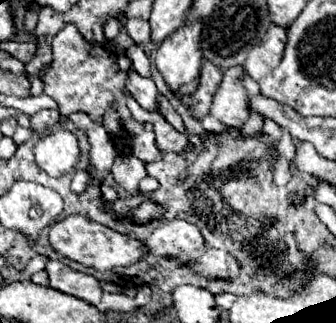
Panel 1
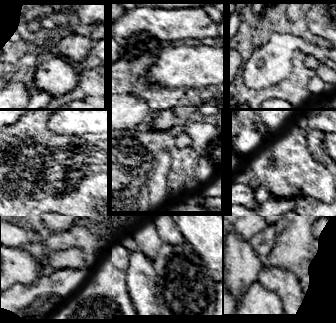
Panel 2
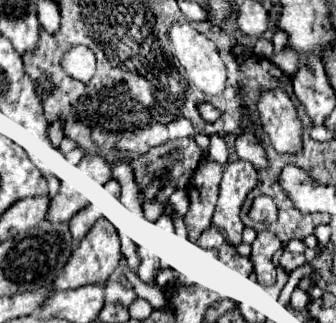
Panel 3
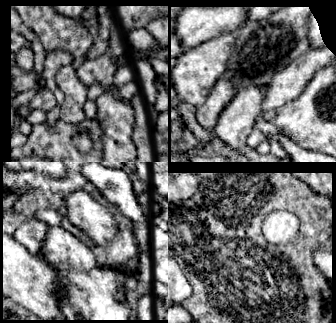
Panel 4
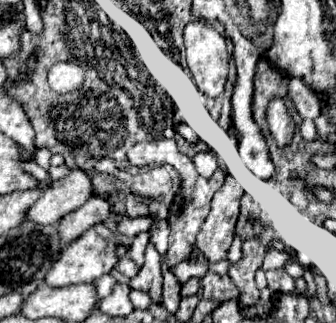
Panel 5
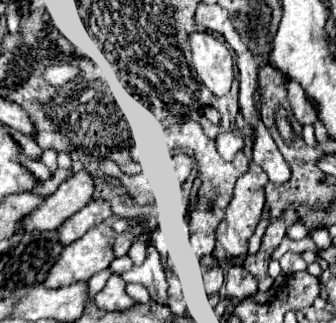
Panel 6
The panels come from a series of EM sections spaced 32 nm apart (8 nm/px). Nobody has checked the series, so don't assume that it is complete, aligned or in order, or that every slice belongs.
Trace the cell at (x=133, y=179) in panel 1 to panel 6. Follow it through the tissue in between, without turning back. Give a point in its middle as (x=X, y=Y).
(x=229, y=145)

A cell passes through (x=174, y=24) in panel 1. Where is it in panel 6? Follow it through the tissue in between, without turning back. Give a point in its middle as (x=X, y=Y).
(x=67, y=304)

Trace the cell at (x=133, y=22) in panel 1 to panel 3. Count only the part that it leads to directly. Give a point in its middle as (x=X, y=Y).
(x=116, y=293)

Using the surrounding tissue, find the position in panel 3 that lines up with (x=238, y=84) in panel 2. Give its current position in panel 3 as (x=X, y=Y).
(x=274, y=163)

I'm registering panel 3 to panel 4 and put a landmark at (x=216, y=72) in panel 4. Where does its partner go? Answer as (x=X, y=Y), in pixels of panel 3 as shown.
(x=77, y=251)

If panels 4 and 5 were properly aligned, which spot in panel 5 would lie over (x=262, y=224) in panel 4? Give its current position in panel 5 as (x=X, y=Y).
(x=82, y=88)

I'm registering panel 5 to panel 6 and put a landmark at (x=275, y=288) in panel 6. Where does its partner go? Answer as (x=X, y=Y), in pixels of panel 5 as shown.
(x=262, y=303)

